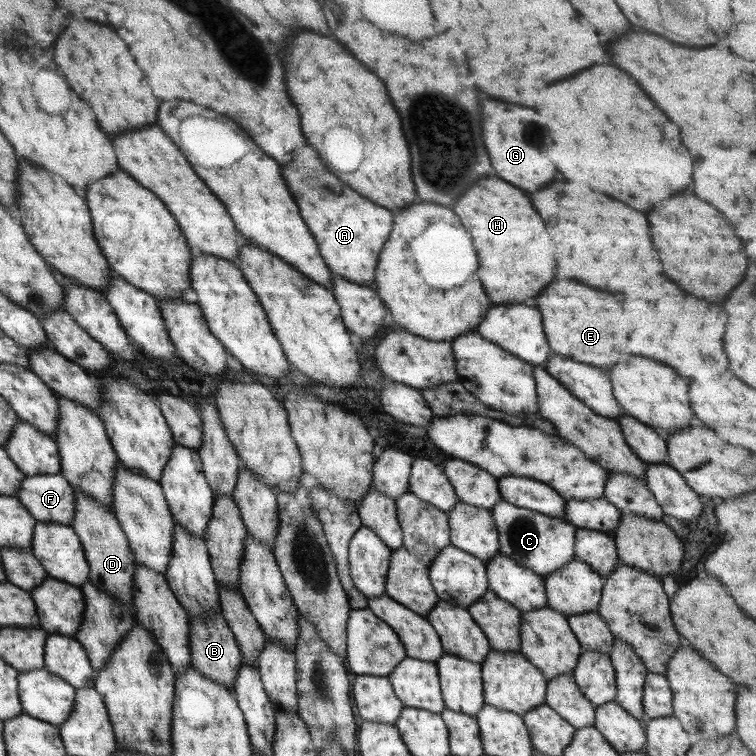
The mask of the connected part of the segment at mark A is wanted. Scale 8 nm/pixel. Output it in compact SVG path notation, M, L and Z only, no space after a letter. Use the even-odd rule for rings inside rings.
M307 143L298 146L294 152L291 160L287 160L287 164L281 164L280 173L295 200L295 204L299 206L299 214L304 220L309 232L313 234L315 242L325 263L325 266L330 270L330 273L335 277L341 277L343 280L348 280L353 284L359 286L367 286L374 288L374 273L376 264L378 263L378 256L383 248L384 242L387 240L391 232L391 218L392 212L390 209L379 208L375 204L371 204L370 200L359 196L357 192L353 192L347 184L339 182L329 169L320 161L318 154ZM309 172L315 174L315 180L309 178Z

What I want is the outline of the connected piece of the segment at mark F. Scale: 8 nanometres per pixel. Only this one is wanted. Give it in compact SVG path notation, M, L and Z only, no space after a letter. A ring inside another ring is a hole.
M60 474L25 476L15 498L36 522L69 527L75 503L71 488Z

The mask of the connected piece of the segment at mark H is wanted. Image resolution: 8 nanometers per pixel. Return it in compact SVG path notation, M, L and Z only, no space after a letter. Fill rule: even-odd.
M481 178L457 200L453 210L473 238L473 248L479 260L477 276L493 304L527 302L553 282L555 244L521 190L499 178Z

